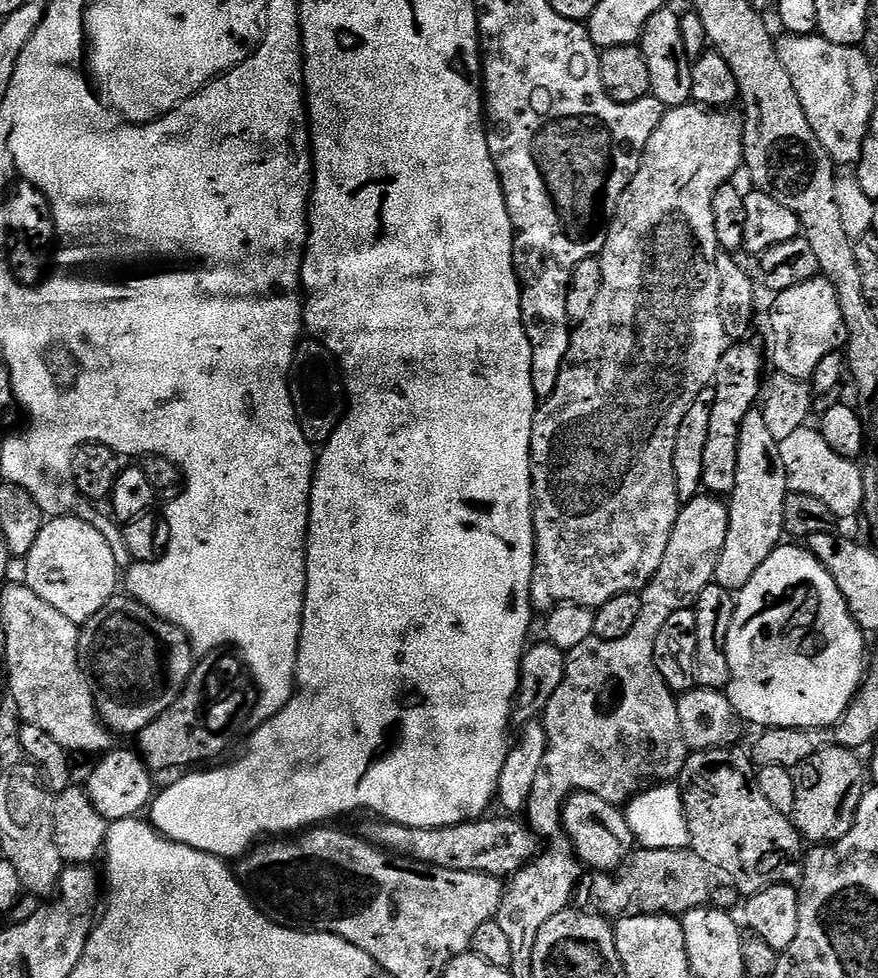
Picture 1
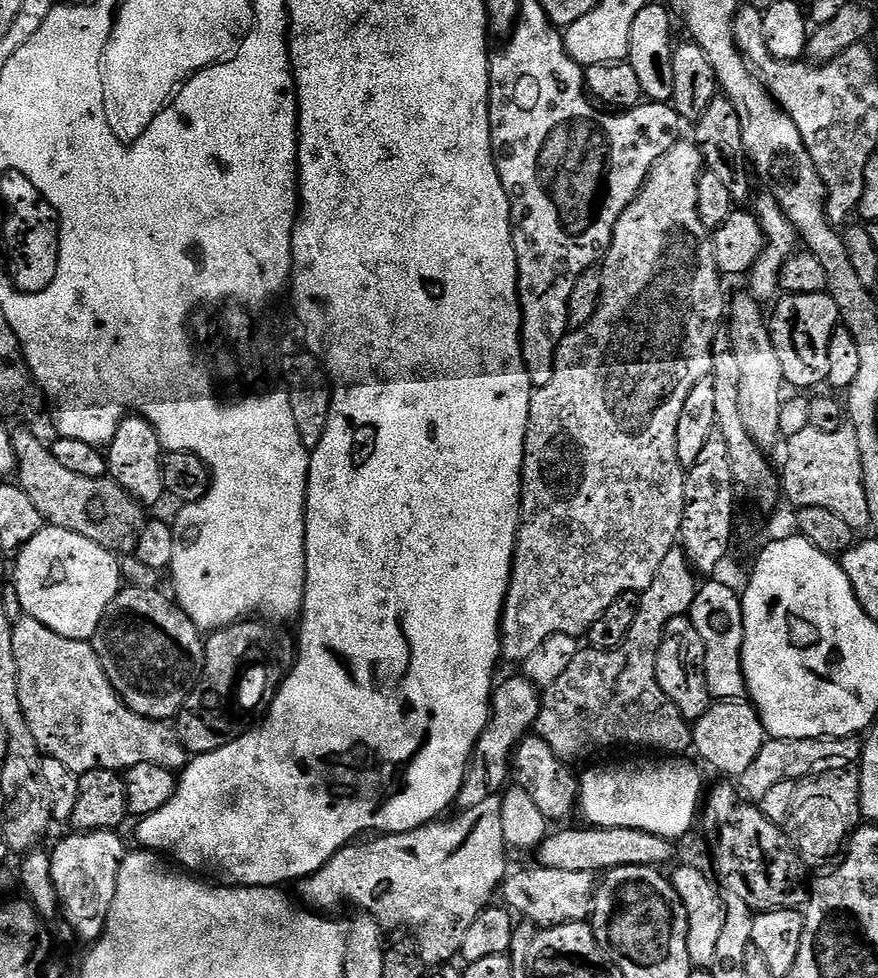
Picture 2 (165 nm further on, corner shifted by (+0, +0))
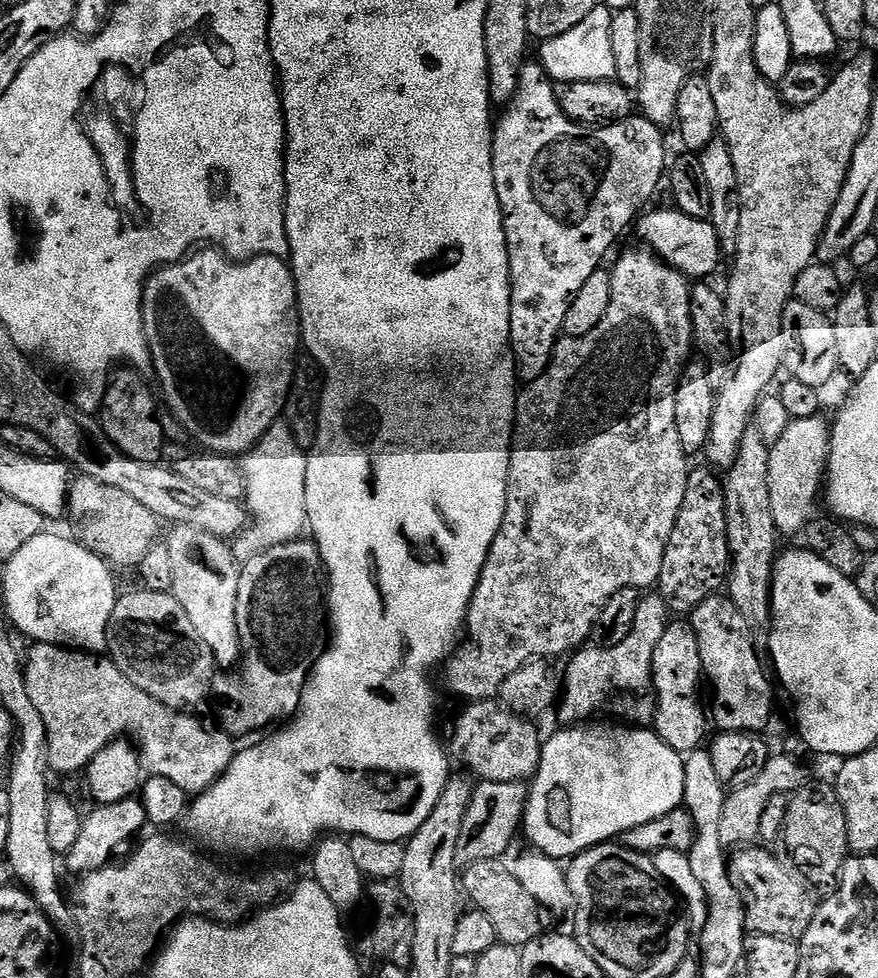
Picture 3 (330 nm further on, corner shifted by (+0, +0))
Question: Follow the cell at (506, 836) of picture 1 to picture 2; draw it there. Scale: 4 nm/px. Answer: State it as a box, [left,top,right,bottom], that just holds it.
[535,826,677,874]

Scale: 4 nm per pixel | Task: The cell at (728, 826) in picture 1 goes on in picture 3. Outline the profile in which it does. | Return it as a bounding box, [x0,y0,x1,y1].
[728,846,818,938]

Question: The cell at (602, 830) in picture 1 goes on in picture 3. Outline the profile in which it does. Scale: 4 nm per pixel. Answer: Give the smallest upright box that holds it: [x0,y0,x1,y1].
[450,699,542,782]

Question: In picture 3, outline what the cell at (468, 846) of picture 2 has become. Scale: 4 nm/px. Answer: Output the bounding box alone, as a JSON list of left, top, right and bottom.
[457,782,529,866]

